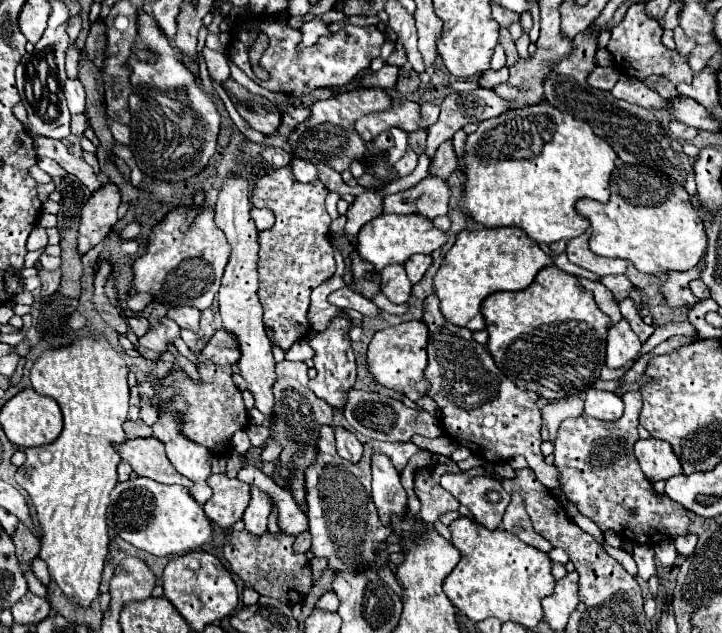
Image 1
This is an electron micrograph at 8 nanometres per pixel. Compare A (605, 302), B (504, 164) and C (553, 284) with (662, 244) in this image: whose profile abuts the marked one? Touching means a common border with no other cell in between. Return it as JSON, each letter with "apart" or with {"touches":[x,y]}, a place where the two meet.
{"A":"apart","B":{"touches":[593,199]},"C":"apart"}

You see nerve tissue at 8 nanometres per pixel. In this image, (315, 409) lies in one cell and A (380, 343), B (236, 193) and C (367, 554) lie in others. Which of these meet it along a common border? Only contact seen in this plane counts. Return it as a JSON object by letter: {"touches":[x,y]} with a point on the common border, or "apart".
{"A":"apart","B":{"touches":[273,394]},"C":{"touches":[311,464]}}

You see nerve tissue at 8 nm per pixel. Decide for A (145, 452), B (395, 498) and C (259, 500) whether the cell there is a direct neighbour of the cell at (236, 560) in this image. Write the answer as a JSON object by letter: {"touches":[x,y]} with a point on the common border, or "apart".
{"A":"apart","B":"apart","C":{"touches":[255,534]}}

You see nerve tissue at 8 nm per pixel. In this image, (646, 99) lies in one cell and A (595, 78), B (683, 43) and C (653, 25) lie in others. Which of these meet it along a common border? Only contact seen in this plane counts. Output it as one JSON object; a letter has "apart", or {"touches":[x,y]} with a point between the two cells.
{"A":{"touches":[615,82]},"B":"apart","C":{"touches":[632,77]}}

